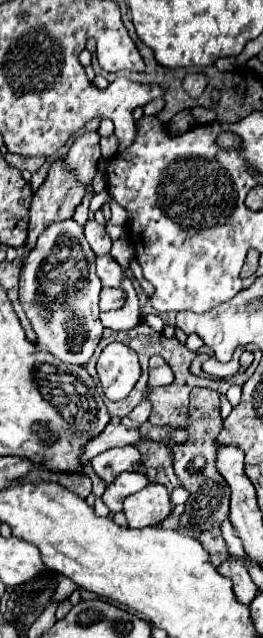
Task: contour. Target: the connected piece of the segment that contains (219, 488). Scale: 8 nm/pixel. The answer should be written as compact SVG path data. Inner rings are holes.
M194 387L190 393L190 409L188 409L188 425L186 427L154 427L150 421L146 421L140 427L142 435L148 439L160 439L164 445L168 445L174 453L174 473L182 487L190 493L190 499L184 505L184 511L178 519L178 527L182 531L188 531L188 535L198 537L202 531L220 527L224 519L228 519L228 503L230 503L230 489L224 481L224 477L218 473L214 461L216 451L214 443L218 433L222 431L222 417L220 417L220 401L218 391L206 389L206 387ZM178 429L184 429L188 439L184 443L174 443L170 435Z

